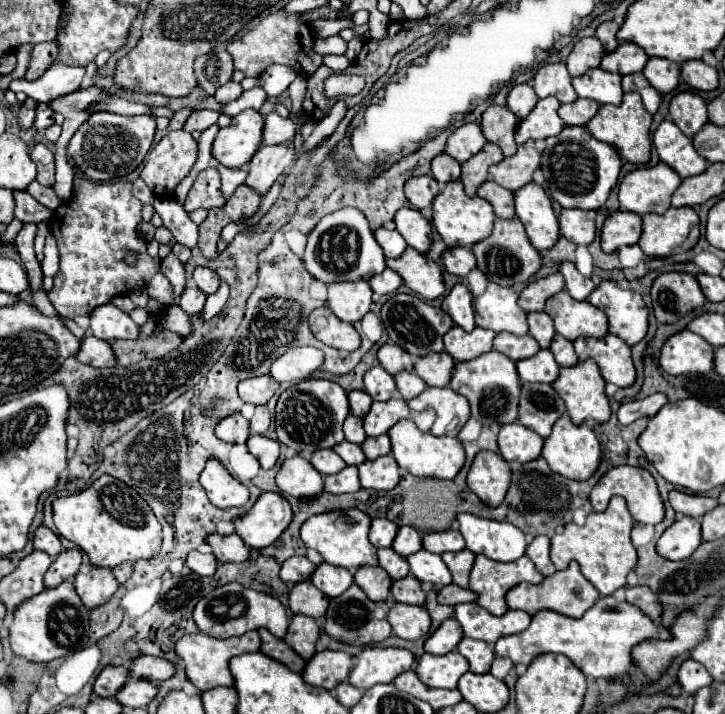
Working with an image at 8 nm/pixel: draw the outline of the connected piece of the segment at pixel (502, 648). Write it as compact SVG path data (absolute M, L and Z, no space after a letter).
M600 597L592 609L588 609L580 619L572 619L550 609L542 609L532 617L532 623L526 631L510 637L498 639L494 645L496 657L508 657L512 663L528 665L536 655L542 653L562 653L566 655L586 677L594 679L616 679L624 677L630 667L630 649L646 639L668 639L670 631L652 623L642 611L634 605L614 601L612 597Z

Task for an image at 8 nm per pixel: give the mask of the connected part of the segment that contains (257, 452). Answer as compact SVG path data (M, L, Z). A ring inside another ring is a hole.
M250 435L246 445L248 445L248 451L260 461L262 469L270 469L278 461L278 455L280 455L278 441L268 439L264 435Z

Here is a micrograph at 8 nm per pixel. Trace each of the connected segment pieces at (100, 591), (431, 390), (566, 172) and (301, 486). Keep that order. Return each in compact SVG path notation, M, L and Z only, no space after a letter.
M92 567L88 573L78 571L74 579L74 587L88 609L94 609L106 603L112 593L118 589L118 581L108 567Z
M426 387L422 395L408 401L408 407L412 411L422 411L428 405L436 409L436 421L430 429L432 435L456 437L470 417L466 397L450 391L450 387Z
M566 125L558 135L546 139L546 149L542 153L542 171L548 191L562 207L600 209L618 183L620 167L622 161L618 151L612 145L594 139L586 127Z
M300 455L282 461L276 483L282 493L292 497L314 497L322 493L322 475Z

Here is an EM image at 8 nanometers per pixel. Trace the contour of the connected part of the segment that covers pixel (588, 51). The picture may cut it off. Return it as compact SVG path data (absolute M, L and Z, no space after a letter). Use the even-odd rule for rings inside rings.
M584 37L580 41L576 41L576 45L572 47L568 59L566 59L566 67L570 71L572 77L586 73L592 67L600 65L600 59L604 55L604 47L596 37Z

